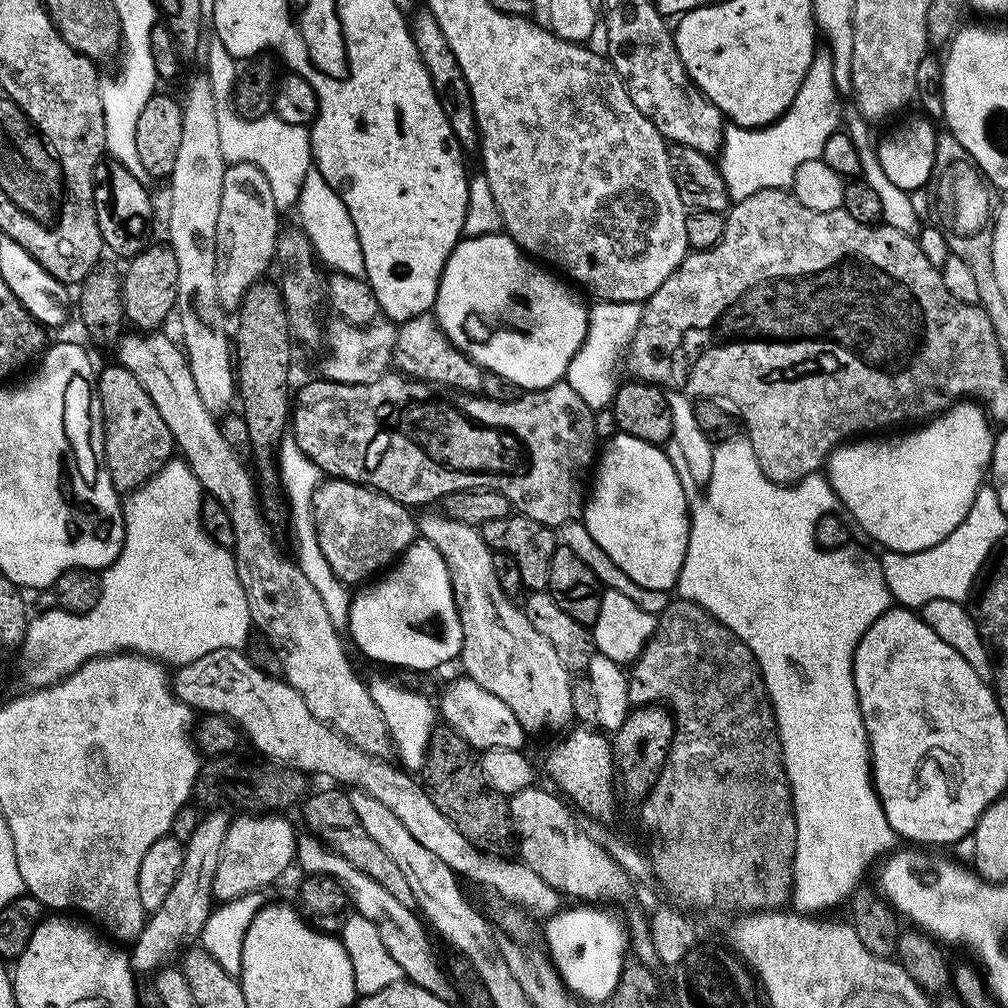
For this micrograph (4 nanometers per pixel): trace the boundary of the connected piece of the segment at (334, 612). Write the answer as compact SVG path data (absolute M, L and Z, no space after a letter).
M291 438L280 441L278 480L282 485L287 507L290 509L290 524L292 520L292 528L296 531L294 559L306 574L306 578L310 578L314 590L318 590L318 595L322 597L322 602L326 606L326 614L330 614L330 618L338 626L347 625L350 592L345 584L336 577L334 570L330 570L330 562L326 562L326 558L318 546L316 523L312 517L312 496L316 492L316 487L322 482L322 473L319 466L310 462L310 458L306 458L306 454L302 454L302 450L298 450L296 441Z

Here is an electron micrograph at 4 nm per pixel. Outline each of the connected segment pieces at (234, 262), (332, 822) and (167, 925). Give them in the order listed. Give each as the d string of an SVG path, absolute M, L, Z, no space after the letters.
M228 164L222 178L222 203L218 206L216 231L216 282L221 309L239 309L250 286L265 275L276 260L276 243L282 227L282 212L274 204L266 174L254 164Z
M340 791L341 793L314 792L302 804L304 820L308 823L307 831L316 839L321 840L325 846L331 848L333 852L346 858L346 862L350 862L350 866L358 866L358 870L362 870L362 874L370 874L370 878L374 878L374 882L386 886L386 890L390 890L390 894L394 894L394 898L398 898L398 902L411 905L413 898L410 894L410 886L406 886L406 878L403 876L402 870L398 870L398 866L388 857L386 850L382 850L382 846L378 846L378 842L374 842L374 838L370 838L370 834L366 834L362 822L358 822L358 814L354 814L354 806L350 806L347 795L343 791Z
M208 810L199 817L197 828L184 844L184 861L178 870L178 878L174 878L170 894L166 894L166 902L162 902L162 906L145 919L142 934L131 945L130 959L137 973L155 974L171 965L181 955L185 945L195 941L204 929L206 918L214 906L214 873L222 859L222 842L226 842L226 830L230 823L230 816L216 811L220 810Z

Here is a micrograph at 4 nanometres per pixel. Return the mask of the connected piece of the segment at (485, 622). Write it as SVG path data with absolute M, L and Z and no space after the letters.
M440 510L425 512L428 513L424 517L422 515L419 517L418 532L423 539L430 542L430 546L434 546L434 550L438 550L438 554L442 554L442 562L446 562L446 570L450 574L452 596L456 599L458 618L462 622L462 646L458 664L464 667L463 675L478 686L482 686L482 690L488 690L510 706L514 717L518 718L518 722L529 733L540 732L543 728L567 729L568 720L573 719L571 704L573 679L568 668L562 666L554 646L550 646L550 642L546 642L546 638L542 638L538 630L534 630L534 626L530 626L530 618L526 618L523 607L502 590L498 574L494 574L493 551L485 542L481 529L477 525L463 524L445 516Z

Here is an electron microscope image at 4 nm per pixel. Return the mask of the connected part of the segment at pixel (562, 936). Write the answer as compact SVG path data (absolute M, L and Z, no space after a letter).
M576 906L547 917L544 928L544 940L548 943L547 959L561 983L573 997L584 1000L611 1001L612 992L618 986L620 972L626 967L624 948L629 947L630 940L626 928L619 924L600 906Z

